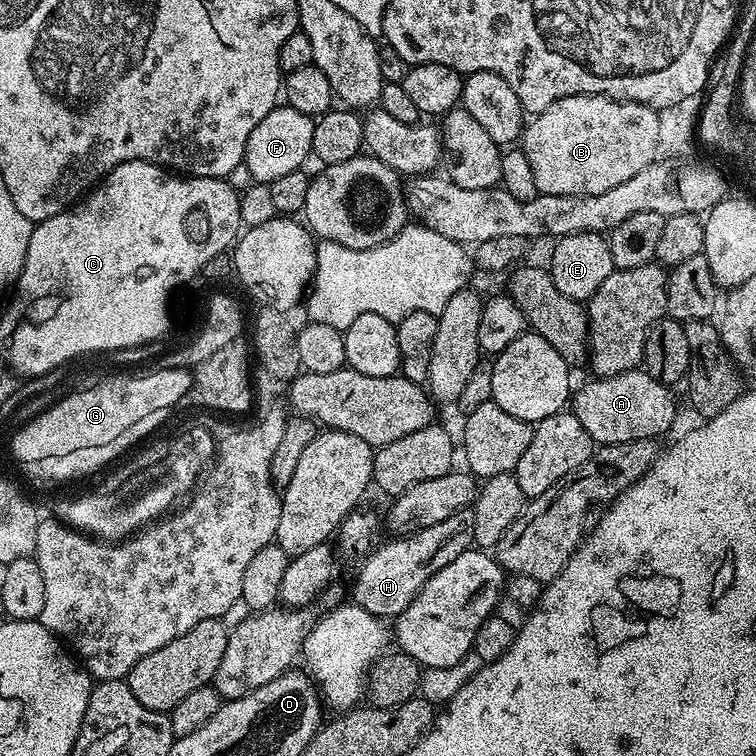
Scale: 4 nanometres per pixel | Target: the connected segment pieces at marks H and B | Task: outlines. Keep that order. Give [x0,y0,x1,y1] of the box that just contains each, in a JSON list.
[[351,508,474,618],[522,96,658,196]]

